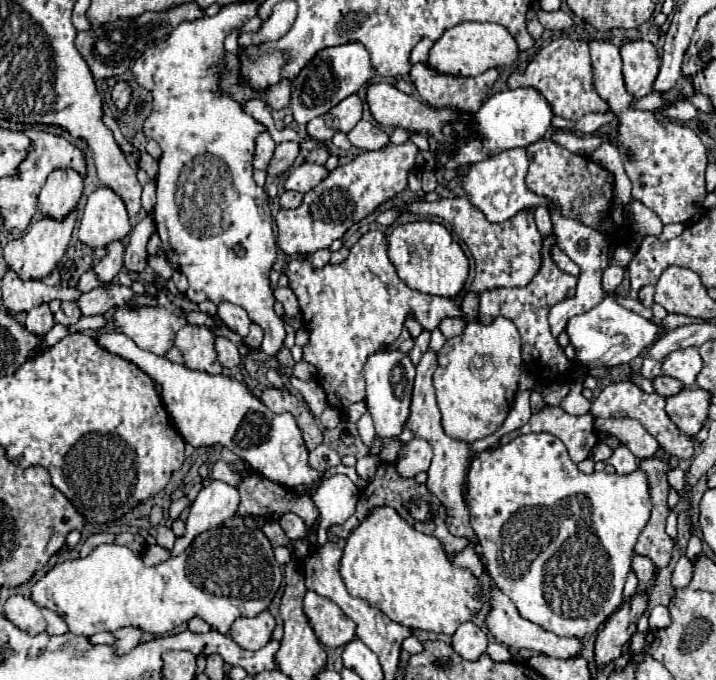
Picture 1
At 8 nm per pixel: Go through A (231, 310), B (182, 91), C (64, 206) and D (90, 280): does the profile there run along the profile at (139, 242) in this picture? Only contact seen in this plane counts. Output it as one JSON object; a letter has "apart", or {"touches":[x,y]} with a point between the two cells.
{"A":"apart","B":{"touches":[154,223]},"C":"apart","D":"apart"}

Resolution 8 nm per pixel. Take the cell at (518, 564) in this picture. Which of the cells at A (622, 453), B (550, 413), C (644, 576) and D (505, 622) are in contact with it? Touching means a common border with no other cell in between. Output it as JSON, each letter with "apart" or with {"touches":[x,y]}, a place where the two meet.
{"A":{"touches":[626,473]},"B":{"touches":[545,432]},"C":{"touches":[631,561]},"D":{"touches":[531,620]}}

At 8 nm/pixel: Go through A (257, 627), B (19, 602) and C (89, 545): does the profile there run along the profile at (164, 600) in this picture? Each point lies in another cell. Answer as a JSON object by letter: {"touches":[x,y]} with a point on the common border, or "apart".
{"A":{"touches":[245,616]},"B":{"touches":[34,602]},"C":{"touches":[91,551]}}

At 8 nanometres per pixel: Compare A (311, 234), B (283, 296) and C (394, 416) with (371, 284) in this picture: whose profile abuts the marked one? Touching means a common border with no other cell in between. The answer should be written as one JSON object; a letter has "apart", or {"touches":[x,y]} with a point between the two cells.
{"A":{"touches":[300,255]},"B":{"touches":[297,300]},"C":{"touches":[364,366]}}

